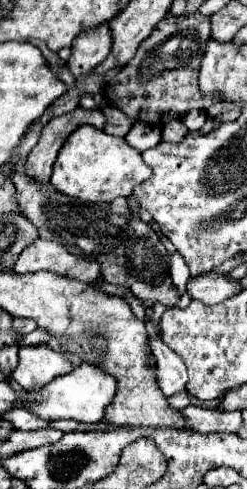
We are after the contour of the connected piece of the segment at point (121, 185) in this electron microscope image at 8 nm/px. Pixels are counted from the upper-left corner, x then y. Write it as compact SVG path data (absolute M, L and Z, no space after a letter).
M79 126L59 150L49 182L63 194L83 202L113 202L119 196L131 196L133 188L149 174L151 170L145 166L141 152L129 146L125 138L113 138L95 126Z

